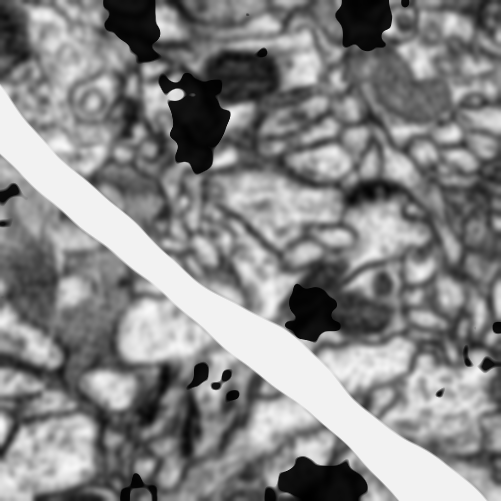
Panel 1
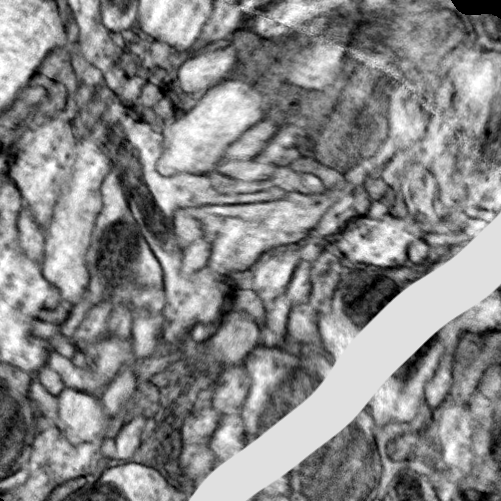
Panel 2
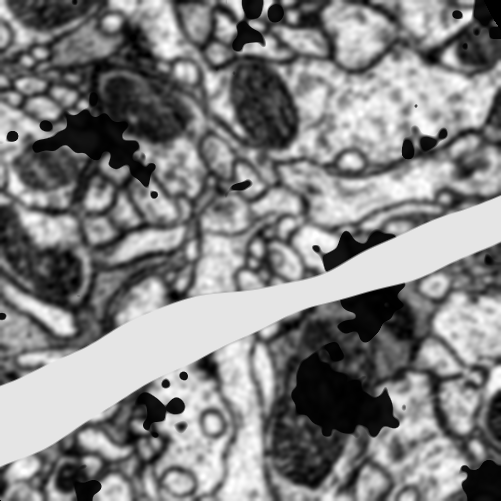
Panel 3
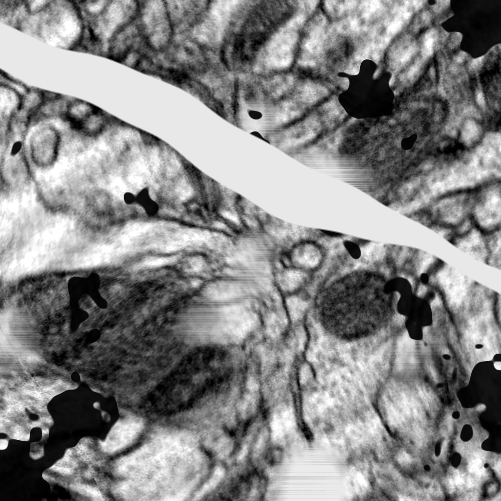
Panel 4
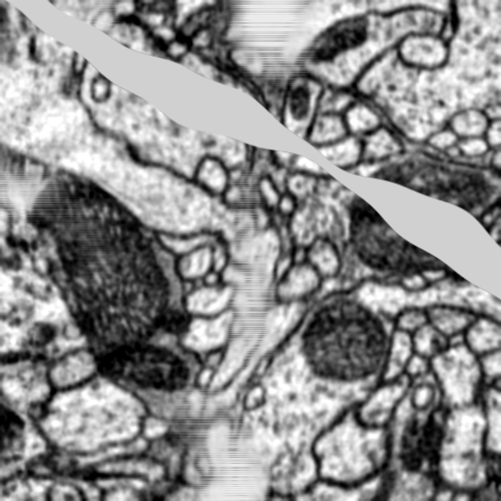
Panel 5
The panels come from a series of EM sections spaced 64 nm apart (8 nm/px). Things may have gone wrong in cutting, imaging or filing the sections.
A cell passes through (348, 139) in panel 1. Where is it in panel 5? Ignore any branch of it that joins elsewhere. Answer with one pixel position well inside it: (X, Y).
(380, 144)

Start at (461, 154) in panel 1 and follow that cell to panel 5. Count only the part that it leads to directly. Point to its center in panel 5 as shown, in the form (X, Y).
(471, 147)

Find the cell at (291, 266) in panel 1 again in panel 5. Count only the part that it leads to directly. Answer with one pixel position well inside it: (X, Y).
(297, 281)

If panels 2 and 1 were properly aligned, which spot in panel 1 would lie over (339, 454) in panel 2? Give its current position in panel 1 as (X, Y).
(400, 91)

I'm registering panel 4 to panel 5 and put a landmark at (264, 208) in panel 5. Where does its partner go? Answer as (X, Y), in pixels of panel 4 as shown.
(234, 231)

